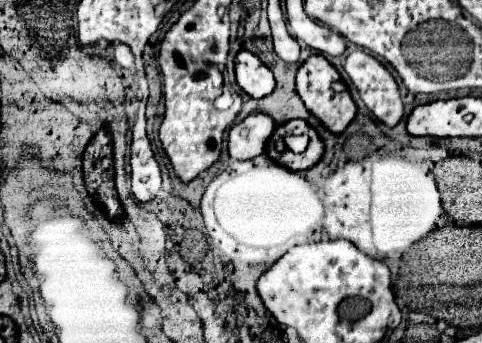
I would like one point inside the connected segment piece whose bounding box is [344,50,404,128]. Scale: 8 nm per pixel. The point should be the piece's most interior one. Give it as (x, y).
(378, 90)

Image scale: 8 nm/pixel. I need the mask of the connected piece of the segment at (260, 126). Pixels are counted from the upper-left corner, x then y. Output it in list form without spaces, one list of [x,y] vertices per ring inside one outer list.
[[[264,112],[250,114],[242,122],[236,122],[228,138],[230,158],[248,160],[248,158],[256,158],[258,154],[262,154],[274,128],[276,128],[274,118],[270,118]]]

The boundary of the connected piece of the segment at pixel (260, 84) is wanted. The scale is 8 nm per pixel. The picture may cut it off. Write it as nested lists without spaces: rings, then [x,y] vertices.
[[[248,50],[236,54],[236,82],[250,98],[264,98],[274,90],[272,72]]]

